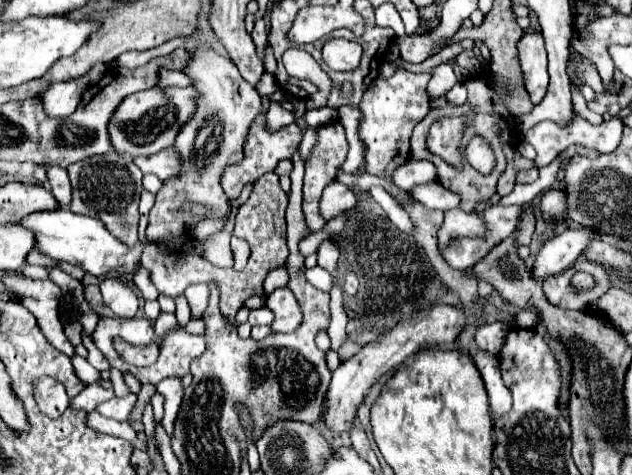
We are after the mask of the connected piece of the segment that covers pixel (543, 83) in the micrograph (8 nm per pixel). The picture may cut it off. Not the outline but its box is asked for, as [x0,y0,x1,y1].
[517,32,549,106]

